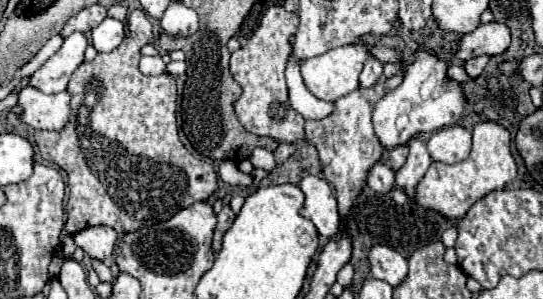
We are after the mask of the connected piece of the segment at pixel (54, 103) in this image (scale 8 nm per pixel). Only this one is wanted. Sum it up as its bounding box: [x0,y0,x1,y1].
[19,87,71,129]

